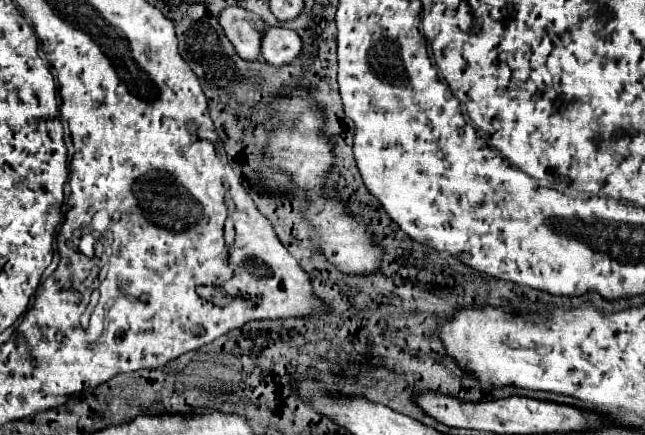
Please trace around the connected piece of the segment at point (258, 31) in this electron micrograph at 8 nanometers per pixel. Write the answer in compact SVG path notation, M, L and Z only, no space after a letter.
M227 7L223 9L219 23L235 45L239 57L247 61L261 61L261 41L267 25L259 15L239 7Z

